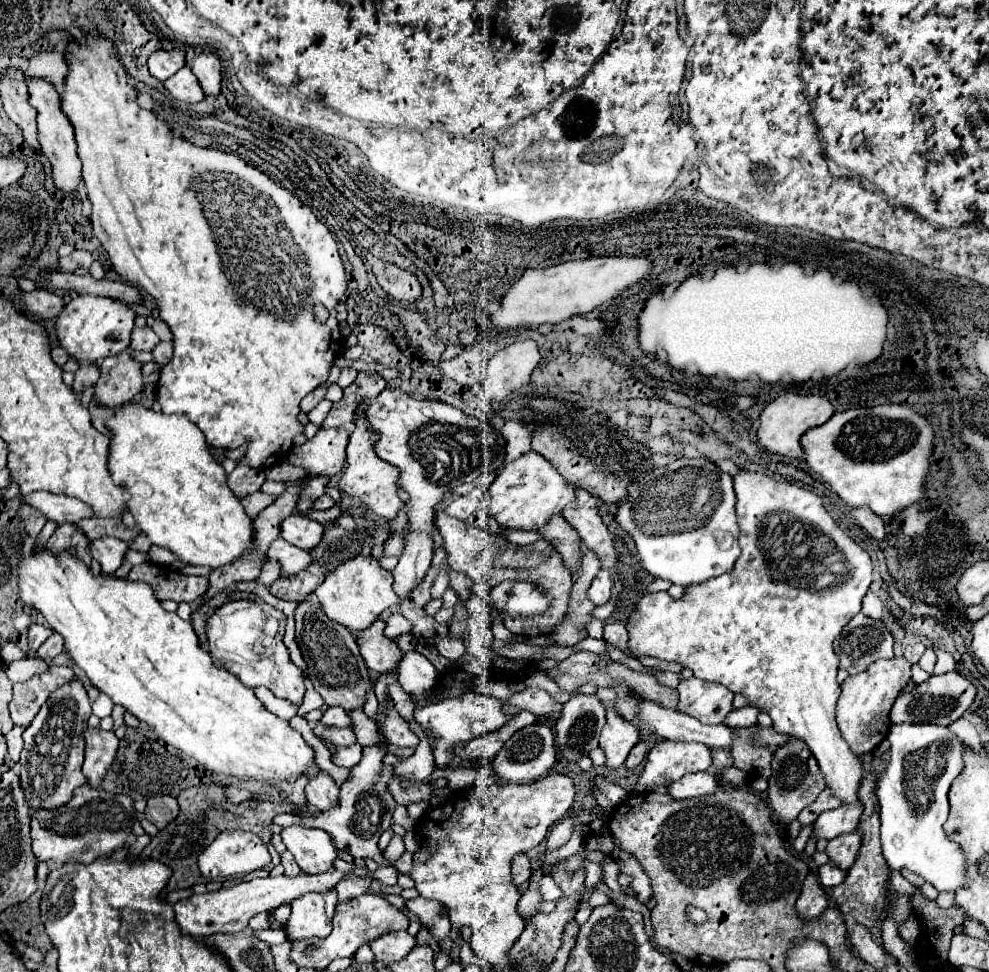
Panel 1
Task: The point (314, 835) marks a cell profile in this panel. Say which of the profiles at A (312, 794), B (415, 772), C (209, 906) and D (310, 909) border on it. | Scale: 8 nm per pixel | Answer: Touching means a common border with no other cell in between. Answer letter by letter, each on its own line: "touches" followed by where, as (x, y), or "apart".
A: apart
B: apart
C: touches (317, 872)
D: apart

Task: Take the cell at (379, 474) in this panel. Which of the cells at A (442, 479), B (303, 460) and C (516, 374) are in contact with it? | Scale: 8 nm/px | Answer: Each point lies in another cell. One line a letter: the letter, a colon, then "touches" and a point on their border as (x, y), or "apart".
A: touches (384, 460)
B: touches (345, 453)
C: apart

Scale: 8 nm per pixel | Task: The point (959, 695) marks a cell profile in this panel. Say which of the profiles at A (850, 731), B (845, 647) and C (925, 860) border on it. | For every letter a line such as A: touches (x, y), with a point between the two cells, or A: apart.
A: touches (891, 709)
B: apart
C: touches (920, 723)

